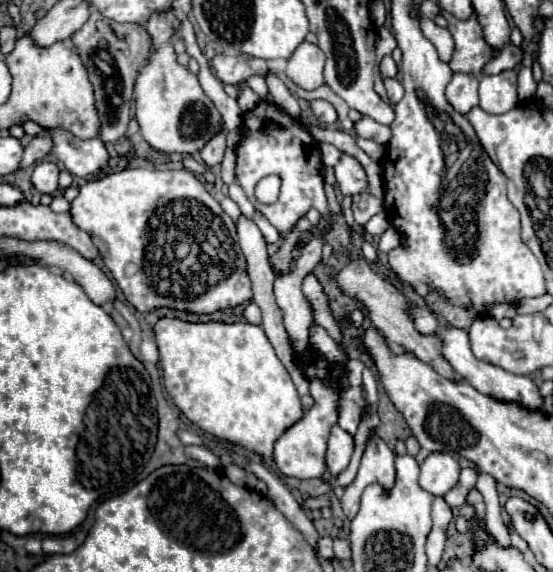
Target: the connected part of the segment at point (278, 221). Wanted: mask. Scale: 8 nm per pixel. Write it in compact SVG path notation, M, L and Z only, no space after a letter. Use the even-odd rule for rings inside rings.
M260 100L252 110L242 114L242 140L236 144L236 180L244 188L248 200L254 204L256 210L260 210L266 220L282 234L288 232L310 208L318 208L322 218L330 222L330 208L328 198L324 192L324 164L320 160L320 151L317 147L313 160L306 156L303 146L318 146L318 142L312 138L312 134L290 114L286 114L280 106L270 104L266 100ZM268 174L278 174L282 180L280 196L274 204L264 206L254 198L254 186L260 178Z

